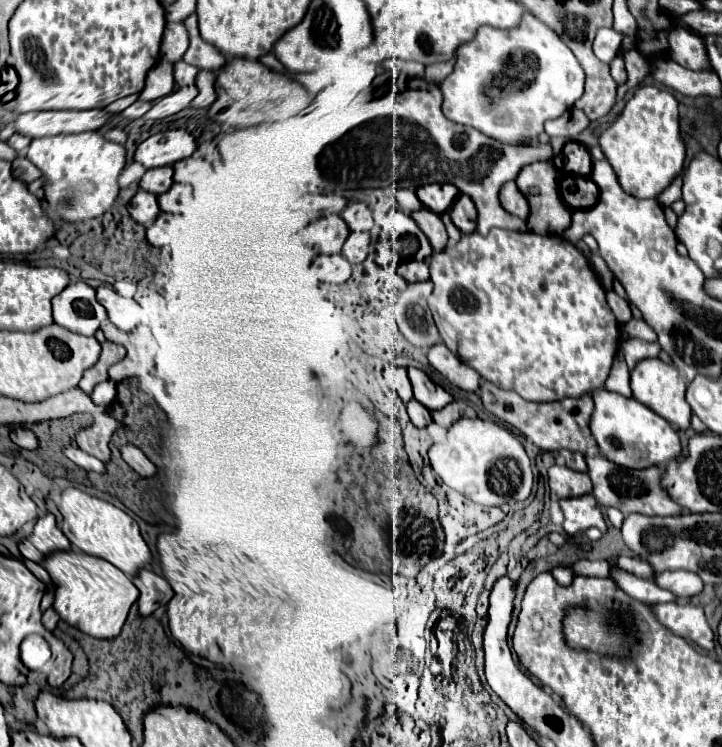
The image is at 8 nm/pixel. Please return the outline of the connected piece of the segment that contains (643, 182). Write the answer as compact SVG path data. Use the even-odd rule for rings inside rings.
M640 86L618 120L600 134L600 148L628 194L656 198L682 172L684 164L684 142L678 130L678 100L674 94L656 86Z

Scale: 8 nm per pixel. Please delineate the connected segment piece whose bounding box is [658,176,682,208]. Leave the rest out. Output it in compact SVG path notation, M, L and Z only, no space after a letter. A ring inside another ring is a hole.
M680 176L658 196L658 202L660 202L664 208L670 206L670 204L676 202L676 200L682 200L682 178L680 178Z

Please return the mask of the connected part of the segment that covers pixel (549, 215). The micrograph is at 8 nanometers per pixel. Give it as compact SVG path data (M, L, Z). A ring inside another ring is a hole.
M534 162L530 166L524 166L516 178L516 186L524 194L530 206L527 227L534 234L562 236L564 230L572 224L572 212L568 210L568 206L564 206L564 202L560 202L560 194L556 194L556 182L558 172L548 162Z

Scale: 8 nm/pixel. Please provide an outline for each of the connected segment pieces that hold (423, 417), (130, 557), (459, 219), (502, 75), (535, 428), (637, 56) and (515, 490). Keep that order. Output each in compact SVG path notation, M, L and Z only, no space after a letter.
M416 400L408 402L408 416L410 416L412 424L418 426L418 428L424 428L424 426L428 426L432 422L430 410L424 408L424 406L420 406L420 402L416 402Z
M66 488L62 492L60 502L58 502L58 510L62 514L62 526L60 528L74 548L114 564L128 578L132 578L140 568L150 564L152 554L140 536L138 524L124 510L112 506L110 502L94 498L94 496L82 492L78 488Z
M460 194L450 208L450 218L462 234L474 232L476 230L476 206L474 206L474 202L466 194Z
M526 12L516 30L482 26L472 42L462 44L458 48L454 72L440 84L440 90L444 94L444 114L452 122L482 130L500 142L516 144L524 140L536 140L538 134L544 132L544 122L548 118L558 118L572 108L572 104L584 92L584 70L580 68L572 50L558 38L558 34L548 30L548 26Z
M482 380L480 396L484 408L494 414L498 420L504 420L506 424L518 428L528 440L532 440L540 450L570 450L570 452L582 452L590 454L598 446L590 432L590 418L594 412L594 398L592 394L582 394L578 398L564 398L558 402L528 402L520 398L518 394L500 390L488 380Z
M636 48L630 52L624 52L622 58L628 72L628 84L618 87L616 101L622 100L629 89L636 88L642 82L642 78L650 74L650 62Z
M460 418L460 422L454 422L454 426L448 428L446 438L430 448L428 456L430 466L444 480L444 484L458 490L472 502L502 506L530 496L532 470L528 454L512 432L492 420Z

